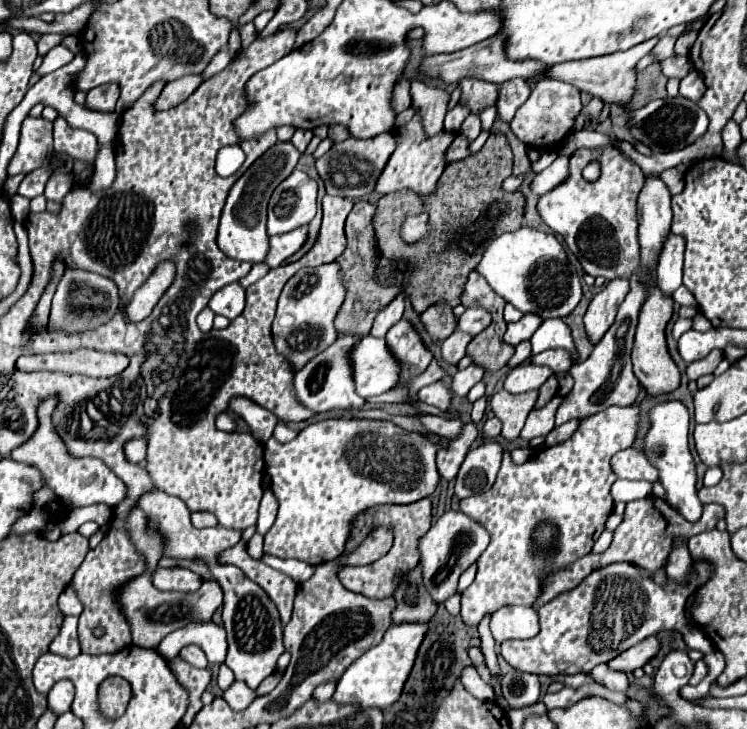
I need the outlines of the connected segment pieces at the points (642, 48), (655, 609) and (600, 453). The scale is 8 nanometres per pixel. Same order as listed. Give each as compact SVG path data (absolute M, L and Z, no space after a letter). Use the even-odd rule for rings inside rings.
M649 39L641 45L635 45L629 51L621 51L621 53L613 53L613 55L603 55L603 57L593 57L593 59L581 59L581 61L567 61L567 63L559 63L555 67L549 69L547 77L555 77L561 81L567 81L571 85L575 85L581 91L587 91L599 99L603 99L605 103L615 103L621 109L627 109L633 95L635 95L635 65L639 63L639 59L643 55L647 55L655 43L659 39Z
M697 559L693 561L693 571L687 583L675 583L673 579L667 579L667 583L661 587L647 571L631 563L613 563L601 567L573 591L561 593L551 603L539 607L539 633L528 640L501 643L501 655L513 669L525 673L549 677L589 673L595 665L609 663L645 637L671 629L677 629L681 635L685 635L689 649L711 653L713 645L709 637L685 617L685 603L691 593L711 579L713 573L715 567L709 561Z
M609 407L607 411L601 411L601 413L593 415L593 417L583 419L583 421L579 423L579 427L575 429L575 433L573 433L567 441L561 441L559 445L553 445L553 447L547 447L547 449L541 449L539 453L531 455L531 457L529 457L525 463L521 463L521 465L515 465L515 463L511 461L511 453L509 453L509 451L503 453L503 465L501 465L501 469L499 469L499 475L497 475L495 485L493 485L489 491L485 491L485 493L471 495L471 497L467 497L467 499L461 501L461 511L463 511L465 515L469 515L471 519L479 521L481 525L485 525L485 529L487 529L489 535L491 535L491 543L489 543L489 547L487 547L487 549L483 551L483 555L477 559L477 577L475 577L475 581L471 583L471 587L461 595L461 617L463 617L463 621L465 621L467 625L477 627L479 621L481 621L485 615L493 615L497 609L507 607L507 605L529 605L529 607L531 607L531 605L535 603L537 595L539 595L539 589L541 589L541 571L551 571L551 573L555 573L555 571L567 567L569 563L577 561L579 557L591 553L593 543L595 543L595 541L599 539L599 535L603 533L603 529L605 529L605 521L609 519L609 515L611 515L611 511L613 511L611 485L615 483L617 475L613 473L609 461L611 461L611 457L613 457L617 451L631 447L631 445L635 443L635 439L637 439L637 433L639 433L639 407ZM541 521L551 521L551 523L555 523L557 529L559 529L559 539L557 539L557 545L555 545L555 559L553 559L553 557L535 557L535 555L531 553L531 533L535 531L537 523L541 523Z

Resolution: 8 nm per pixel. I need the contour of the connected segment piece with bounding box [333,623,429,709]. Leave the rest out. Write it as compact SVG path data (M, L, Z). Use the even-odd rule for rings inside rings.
M403 623L403 625L391 625L387 629L383 641L375 647L371 647L359 661L355 661L339 679L337 691L333 695L333 701L337 703L359 703L361 707L379 707L385 709L391 703L399 699L399 693L403 691L403 685L413 669L419 645L423 637L427 635L429 623Z

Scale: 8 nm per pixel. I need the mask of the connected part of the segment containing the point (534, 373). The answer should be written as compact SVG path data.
M525 361L523 365L509 371L509 377L505 381L505 389L509 393L525 393L531 389L539 389L551 375L553 375L551 369L535 365L531 361Z

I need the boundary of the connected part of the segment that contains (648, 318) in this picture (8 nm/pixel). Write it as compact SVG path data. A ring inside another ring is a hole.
M651 281L651 293L647 293L647 301L643 301L639 311L639 325L635 333L635 345L633 345L633 371L649 397L671 393L681 383L681 373L667 351L667 339L665 339L665 327L671 315L673 315L673 299L663 297L655 281Z

